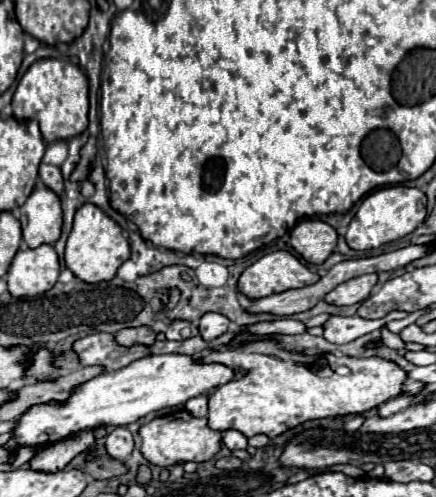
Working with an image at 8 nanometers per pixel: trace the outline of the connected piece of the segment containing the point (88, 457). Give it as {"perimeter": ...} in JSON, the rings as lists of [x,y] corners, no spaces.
{"perimeter":[[[96,443],[94,447],[88,447],[80,455],[76,455],[66,467],[80,469],[80,471],[88,473],[92,479],[112,479],[112,477],[124,475],[128,471],[122,461],[108,457],[108,453],[104,451],[104,447],[100,443]]]}

